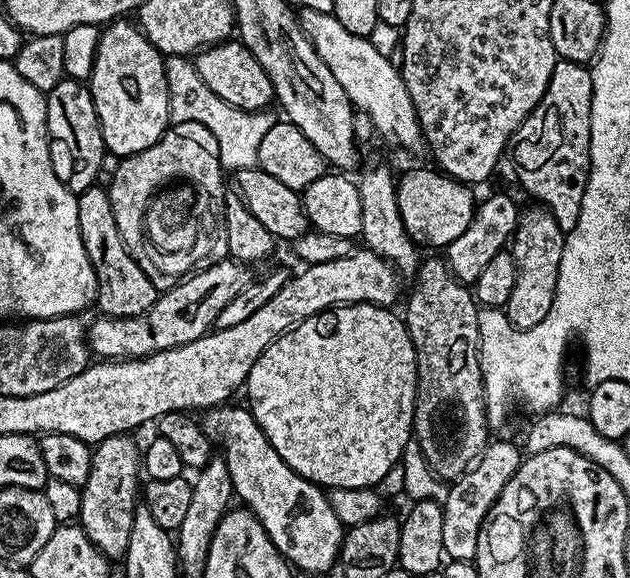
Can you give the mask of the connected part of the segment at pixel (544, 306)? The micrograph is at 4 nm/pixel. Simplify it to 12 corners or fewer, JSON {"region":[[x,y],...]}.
{"region":[[547,206],[521,209],[506,307],[517,331],[554,304],[565,233]]}

